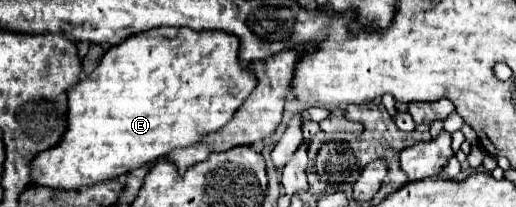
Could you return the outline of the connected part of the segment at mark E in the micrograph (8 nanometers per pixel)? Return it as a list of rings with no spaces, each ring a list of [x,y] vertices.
[[[157,27],[137,33],[109,47],[95,71],[69,91],[69,131],[65,131],[61,145],[33,159],[31,183],[77,189],[151,165],[173,149],[195,145],[203,135],[221,129],[255,89],[255,83],[255,71],[239,61],[239,39],[231,33],[193,31],[187,27]]]

